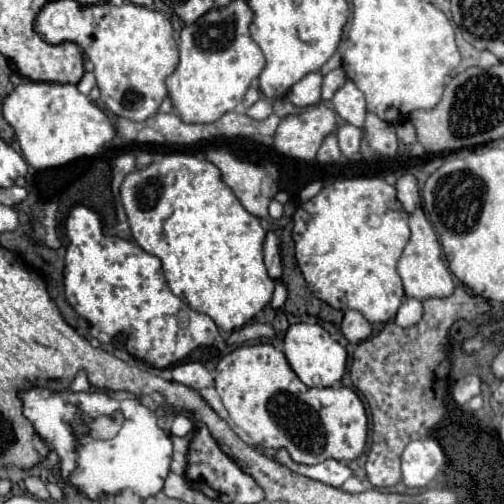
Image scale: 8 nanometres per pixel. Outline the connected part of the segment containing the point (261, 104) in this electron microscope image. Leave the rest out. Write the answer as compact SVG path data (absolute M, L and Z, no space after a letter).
M261 98L257 104L253 104L253 106L247 110L247 114L249 114L251 118L255 118L255 120L265 120L267 116L273 114L273 106L271 106L271 102L267 102L265 98Z

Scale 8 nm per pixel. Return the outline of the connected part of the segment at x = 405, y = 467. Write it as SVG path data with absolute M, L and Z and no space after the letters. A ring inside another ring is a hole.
M435 438L409 442L401 456L403 484L409 488L427 486L443 468L447 456Z

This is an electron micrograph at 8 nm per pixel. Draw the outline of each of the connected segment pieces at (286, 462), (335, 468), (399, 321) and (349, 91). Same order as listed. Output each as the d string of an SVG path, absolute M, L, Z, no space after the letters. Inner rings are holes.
M277 450L275 452L275 460L279 462L279 464L283 464L283 466L287 466L287 468L291 468L293 472L301 472L301 468L305 468L305 466L299 466L299 464L295 464L293 460L291 460L291 456L289 456L289 452L287 450Z
M327 460L327 462L313 466L313 480L319 480L329 486L341 486L349 476L351 476L349 466L337 460Z
M405 298L397 316L395 316L395 324L401 328L409 328L413 324L417 324L423 316L423 308L421 308L421 300L415 298Z
M347 80L347 84L335 92L333 108L339 114L339 118L343 118L347 124L363 128L363 120L367 114L365 98L363 92L357 90L357 86L351 80Z

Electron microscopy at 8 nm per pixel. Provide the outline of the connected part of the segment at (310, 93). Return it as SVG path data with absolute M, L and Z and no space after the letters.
M311 72L309 76L305 76L303 80L299 80L287 94L287 98L299 106L299 108L307 108L307 106L315 106L321 102L321 82L323 82L323 74L321 72Z

